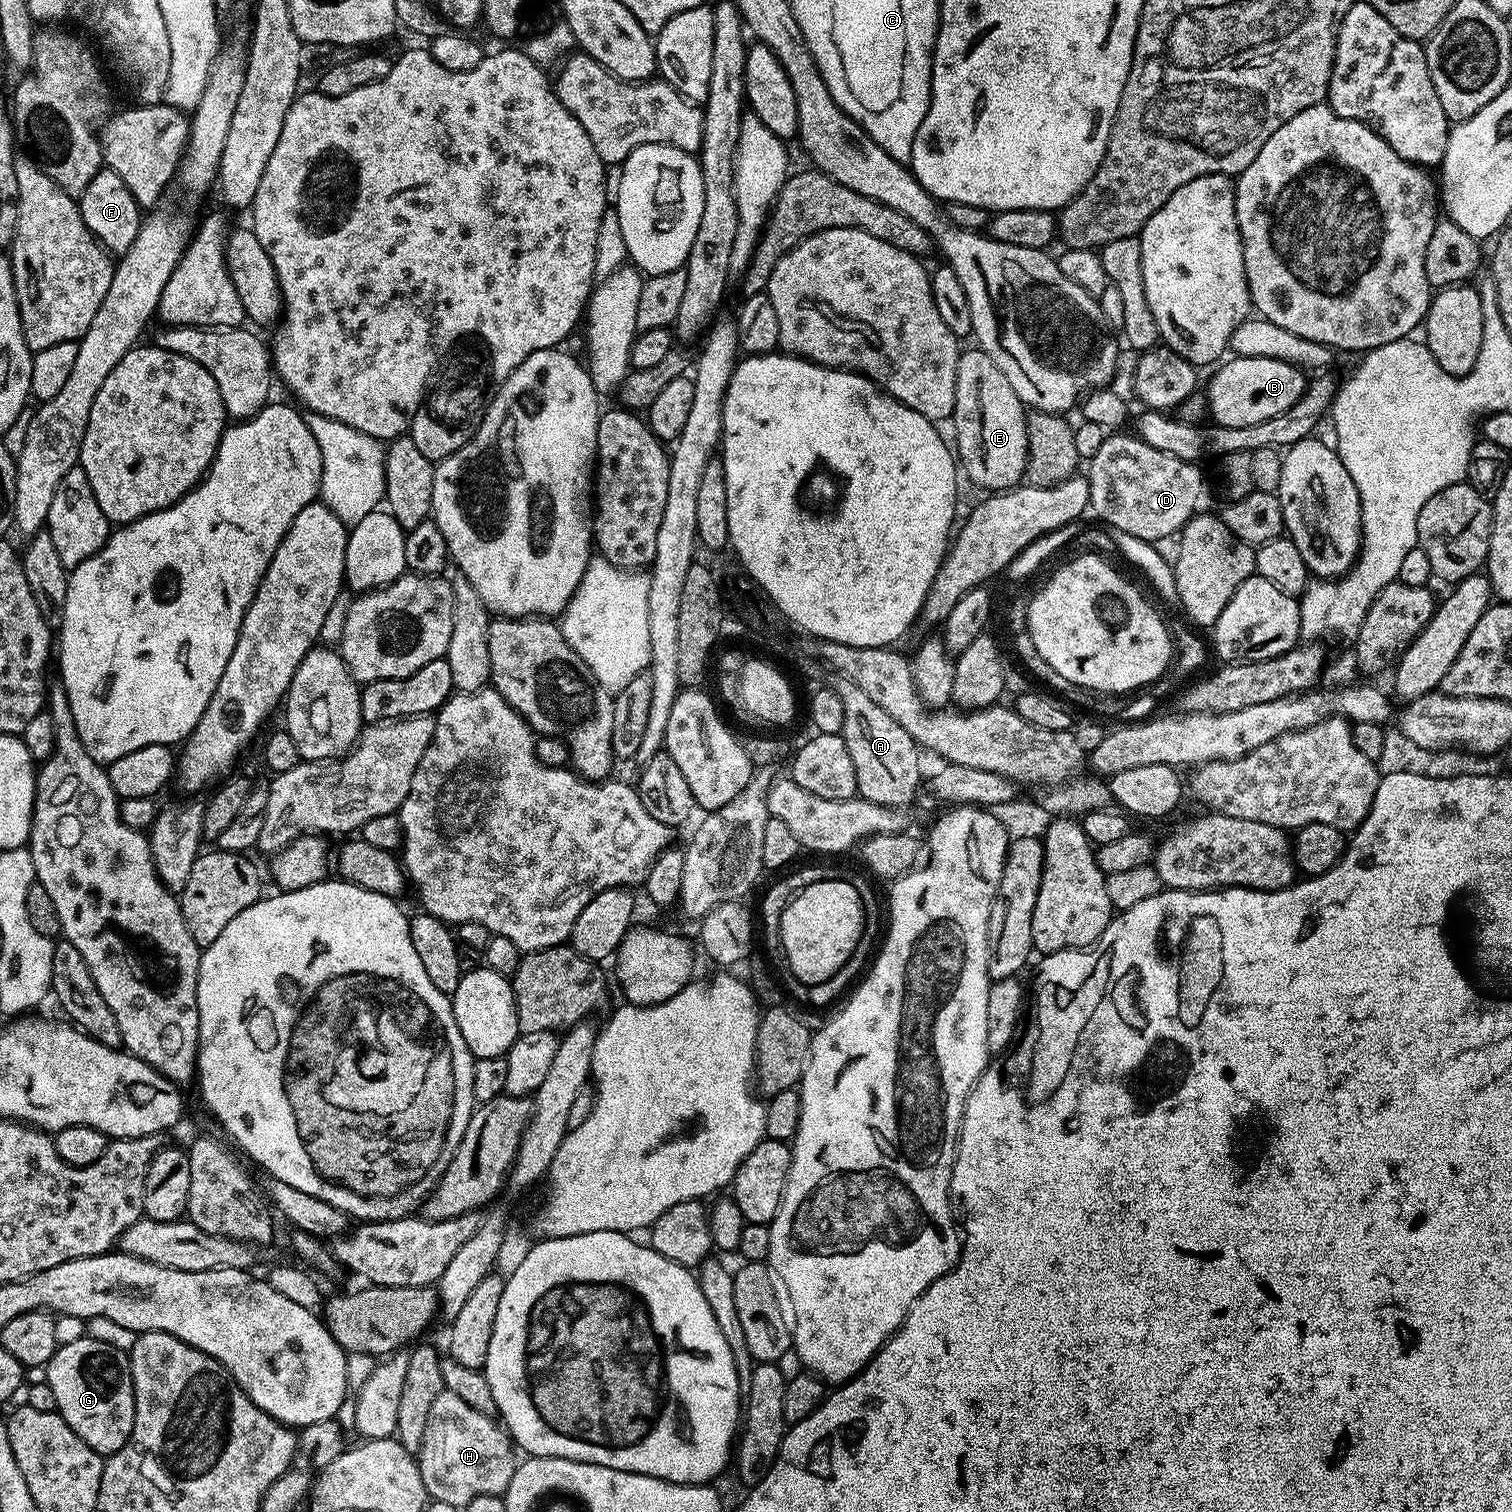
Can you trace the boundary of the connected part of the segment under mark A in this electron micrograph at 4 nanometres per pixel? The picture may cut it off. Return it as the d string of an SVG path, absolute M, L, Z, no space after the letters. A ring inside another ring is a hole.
M839 674L833 675L830 687L838 694L845 707L845 724L843 730L846 750L854 758L856 771L856 790L861 800L878 802L878 806L903 809L916 796L920 788L921 749L914 738L866 694L853 680Z

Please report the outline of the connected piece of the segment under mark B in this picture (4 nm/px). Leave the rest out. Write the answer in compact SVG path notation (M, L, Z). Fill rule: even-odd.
M1233 355L1231 359L1225 359L1215 369L1217 372L1213 374L1208 388L1206 387L1208 411L1211 419L1217 424L1254 426L1258 422L1266 422L1274 418L1274 414L1282 414L1282 410L1290 410L1290 406L1294 406L1294 402L1298 402L1298 398L1304 392L1305 373L1290 362L1265 356L1246 358Z

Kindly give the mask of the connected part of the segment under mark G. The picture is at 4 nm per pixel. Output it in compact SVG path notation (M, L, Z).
M81 1335L81 1340L61 1343L46 1365L46 1382L56 1398L56 1411L101 1456L113 1456L122 1450L134 1430L136 1399L132 1385L132 1365L125 1349L98 1342L93 1336Z

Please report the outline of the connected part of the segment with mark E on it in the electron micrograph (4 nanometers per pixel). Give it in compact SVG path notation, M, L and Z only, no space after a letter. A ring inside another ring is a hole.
M980 346L975 348L965 347L961 351L958 358L958 374L956 375L956 385L954 386L954 410L950 417L950 424L956 427L956 444L954 440L954 452L958 457L959 463L962 465L962 472L969 476L974 483L980 488L988 488L989 493L995 494L1003 492L1010 488L1015 488L1025 479L1028 471L1028 416L1026 415L1026 406L1018 398L1018 394L1014 394L1014 386L1010 386L1010 382L1007 380L1002 370L994 364L990 354L983 350Z

